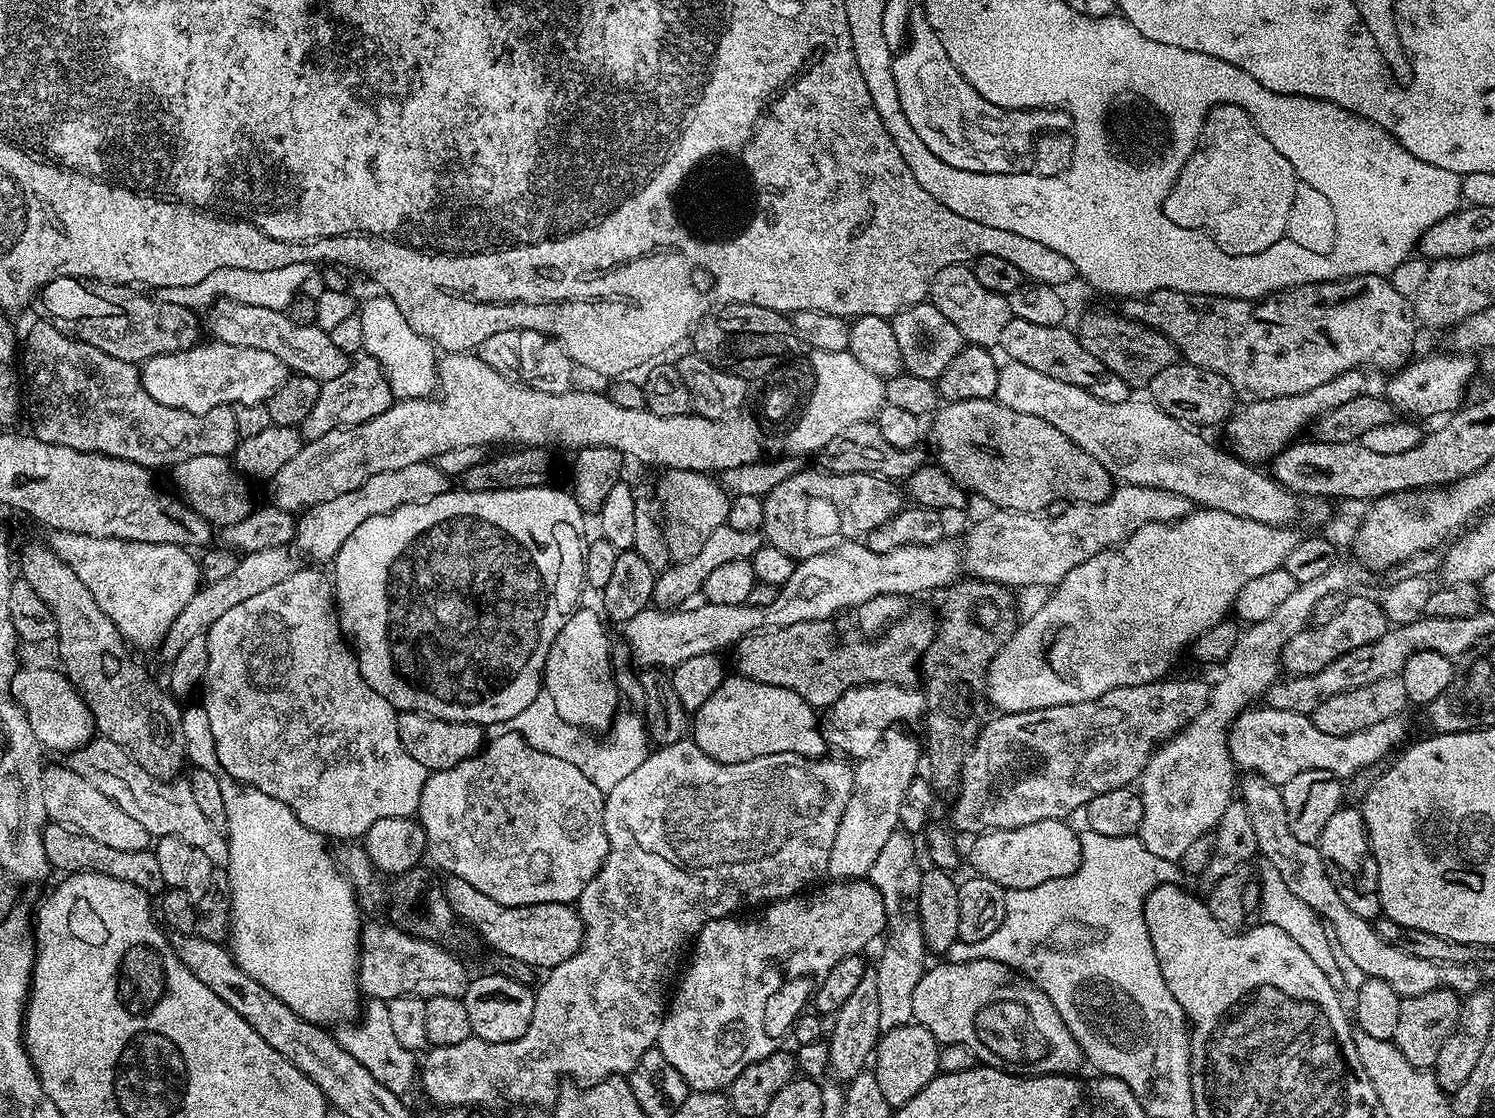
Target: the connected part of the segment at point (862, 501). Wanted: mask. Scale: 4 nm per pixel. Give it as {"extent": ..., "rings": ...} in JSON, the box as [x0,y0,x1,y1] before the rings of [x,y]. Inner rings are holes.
{"extent":[762,466,902,561],"rings":[[[816,466],[808,470],[786,478],[762,500],[763,539],[794,561],[814,558],[814,554],[867,537],[868,532],[882,526],[902,508],[899,494],[892,489],[895,487],[873,473],[838,474]]]}

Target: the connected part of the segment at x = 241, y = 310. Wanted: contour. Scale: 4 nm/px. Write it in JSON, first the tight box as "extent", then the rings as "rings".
{"extent":[206,300,350,382],"rings":[[[217,300],[207,309],[206,328],[213,332],[221,344],[264,350],[278,358],[293,373],[309,376],[321,382],[346,374],[350,358],[315,323],[299,324],[288,317],[287,311],[266,310],[266,306],[246,306],[232,300]]]}

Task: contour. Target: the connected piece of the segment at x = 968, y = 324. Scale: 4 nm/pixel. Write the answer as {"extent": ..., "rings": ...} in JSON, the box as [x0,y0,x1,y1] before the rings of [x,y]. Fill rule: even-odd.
{"extent":[930,264,1012,349],"rings":[[[955,264],[946,266],[946,270],[938,270],[938,274],[932,279],[932,291],[930,303],[964,335],[969,345],[977,348],[995,349],[1002,338],[1002,330],[1006,322],[1012,319],[1012,311],[1008,305],[1007,296],[994,294],[994,290],[986,290],[982,282],[972,272],[968,264]]]}

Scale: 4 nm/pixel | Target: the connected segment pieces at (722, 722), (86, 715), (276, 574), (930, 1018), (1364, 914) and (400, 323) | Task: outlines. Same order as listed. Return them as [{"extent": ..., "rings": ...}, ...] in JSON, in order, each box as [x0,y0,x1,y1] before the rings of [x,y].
[{"extent":[690,674,826,764],"rings":[[[739,674],[729,675],[702,702],[702,706],[696,711],[690,720],[690,738],[710,758],[722,764],[737,764],[752,760],[756,756],[766,754],[792,754],[803,758],[820,758],[825,755],[826,745],[824,733],[818,723],[817,709],[807,704],[794,690],[786,690],[782,686],[770,686],[749,676]]]},{"extent":[11,668,95,754],"rings":[[[20,668],[11,682],[11,692],[27,717],[43,749],[71,754],[95,737],[92,711],[80,693],[59,669]]]},{"extent":[162,547,298,662],"rings":[[[282,547],[241,555],[235,569],[226,578],[219,579],[213,584],[205,583],[190,600],[186,610],[182,610],[182,614],[178,614],[178,618],[170,626],[162,645],[165,661],[171,662],[178,654],[178,650],[182,650],[186,642],[190,642],[190,638],[207,633],[208,627],[218,622],[218,618],[222,618],[226,610],[231,610],[233,606],[246,602],[246,598],[254,598],[254,594],[263,594],[270,590],[270,586],[278,586],[278,582],[290,578],[290,574],[297,571],[298,564],[288,551],[287,547]]]},{"extent":[912,960,1081,1076],"rings":[[[971,960],[961,964],[955,962],[943,963],[938,965],[937,968],[929,967],[925,971],[924,977],[918,982],[918,986],[914,986],[914,1010],[912,1011],[915,1023],[921,1024],[926,1030],[930,1030],[930,1034],[936,1039],[937,1044],[941,1046],[945,1044],[966,1046],[966,1050],[973,1052],[981,1065],[997,1068],[999,1072],[1011,1072],[1013,1076],[1059,1076],[1071,1073],[1073,1071],[1072,1064],[1081,1063],[1080,1047],[1076,1044],[1076,1039],[1070,1034],[1066,1022],[1062,1022],[1062,1014],[1058,1014],[1054,1002],[1050,1002],[1050,998],[1046,998],[1046,994],[1042,994],[1042,990],[1035,984],[1021,978],[1013,969],[1008,968],[1002,962]]]},{"extent":[1318,807,1381,921],"rings":[[[1348,807],[1339,808],[1334,818],[1326,822],[1326,830],[1322,830],[1318,847],[1330,869],[1338,894],[1342,894],[1342,902],[1346,902],[1346,906],[1354,910],[1358,918],[1375,921],[1381,915],[1378,862],[1372,853],[1372,843],[1368,841],[1368,828],[1364,824],[1363,811],[1359,807]]]},{"extent":[358,294,438,400],"rings":[[[376,294],[376,297],[374,297],[373,300],[368,300],[365,304],[363,301],[363,303],[359,305],[358,315],[360,321],[362,322],[362,342],[364,343],[364,352],[369,356],[374,357],[375,360],[382,366],[382,370],[390,382],[390,390],[392,391],[393,397],[395,397],[396,400],[423,400],[431,397],[438,388],[438,352],[432,341],[427,340],[427,338],[425,338],[422,334],[418,334],[414,330],[414,326],[410,326],[410,322],[406,322],[406,318],[402,318],[402,312],[398,310],[398,306],[394,306],[394,302],[391,298],[383,294]]]}]

